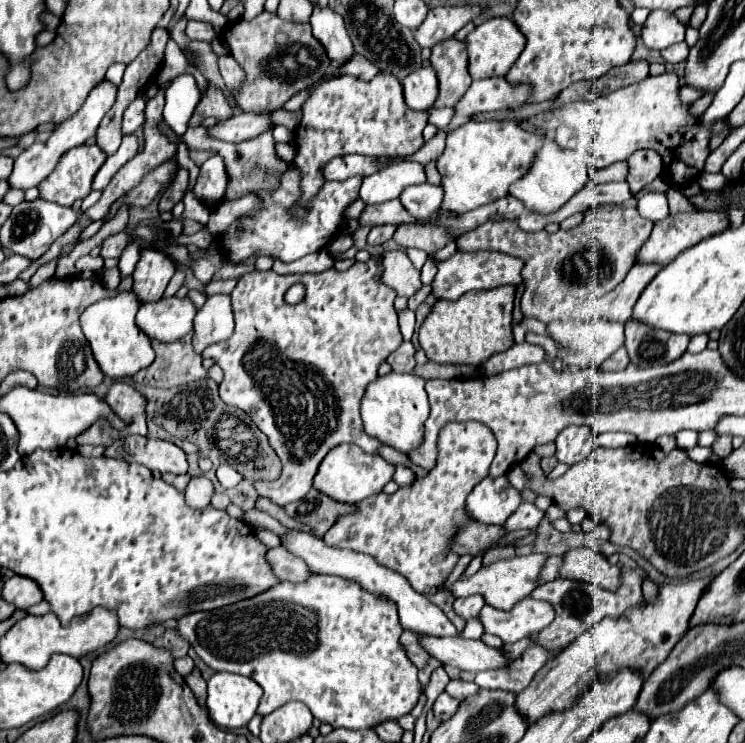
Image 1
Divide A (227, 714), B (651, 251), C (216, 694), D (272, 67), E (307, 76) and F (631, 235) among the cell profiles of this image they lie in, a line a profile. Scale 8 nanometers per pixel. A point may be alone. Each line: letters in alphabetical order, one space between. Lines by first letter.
A C
B
D E
F

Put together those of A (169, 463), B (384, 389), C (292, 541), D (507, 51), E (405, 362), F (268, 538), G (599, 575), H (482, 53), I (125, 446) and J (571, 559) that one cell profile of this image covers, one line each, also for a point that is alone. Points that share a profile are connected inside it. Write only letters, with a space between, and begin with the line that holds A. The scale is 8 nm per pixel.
A I
B
C
D H
E
F
G J

